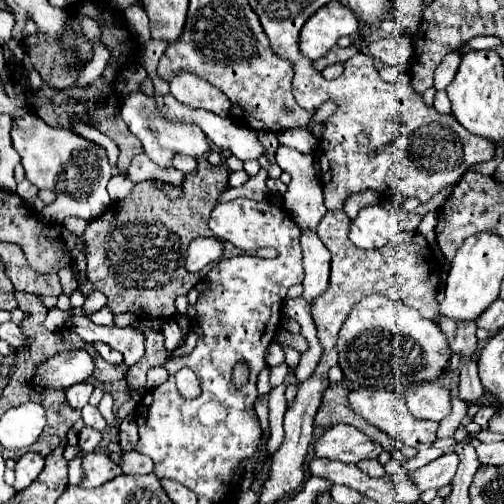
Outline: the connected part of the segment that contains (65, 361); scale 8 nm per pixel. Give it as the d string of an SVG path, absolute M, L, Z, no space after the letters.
M68 350L50 358L36 370L34 386L52 386L52 388L70 388L78 382L86 382L96 364L86 350Z

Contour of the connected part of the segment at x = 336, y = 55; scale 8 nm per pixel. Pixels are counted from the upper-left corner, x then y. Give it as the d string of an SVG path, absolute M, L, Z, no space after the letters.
M334 46L326 56L322 56L322 58L318 58L316 62L314 62L314 66L316 66L316 70L324 70L328 64L336 64L336 62L346 62L350 56L354 56L356 54L356 50L350 46L350 48L340 48L340 46Z

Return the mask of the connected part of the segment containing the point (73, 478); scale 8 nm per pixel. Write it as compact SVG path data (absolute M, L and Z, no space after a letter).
M82 452L74 460L70 460L70 486L80 486L84 480L84 470L82 470Z

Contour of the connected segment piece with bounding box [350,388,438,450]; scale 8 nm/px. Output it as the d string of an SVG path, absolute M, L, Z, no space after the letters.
M359 388L354 390L354 392L350 392L350 406L354 408L356 414L364 416L372 426L380 428L382 432L390 434L392 438L396 438L402 444L412 446L416 450L424 450L428 446L432 446L432 442L436 440L438 424L436 422L428 422L428 420L414 418L412 412L406 406L404 396L398 394L398 392L390 392L387 389Z

